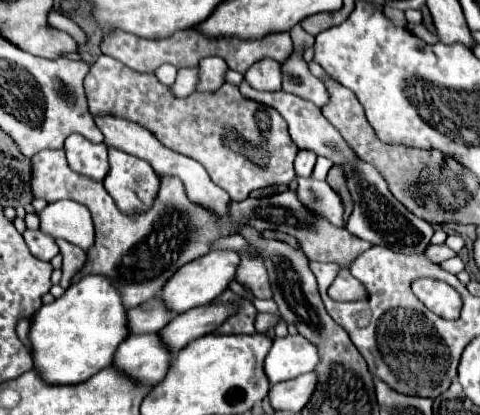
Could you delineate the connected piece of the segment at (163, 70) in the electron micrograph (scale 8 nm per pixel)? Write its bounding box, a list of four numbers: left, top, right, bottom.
[156,66,176,86]

